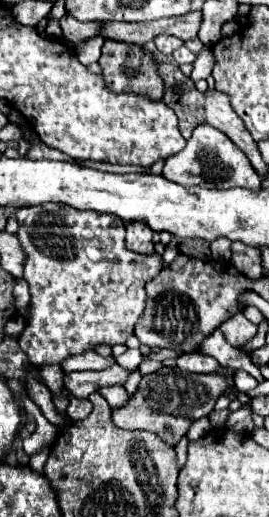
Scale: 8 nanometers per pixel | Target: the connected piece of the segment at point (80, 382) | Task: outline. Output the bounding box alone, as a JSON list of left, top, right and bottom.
[64,365,130,399]

